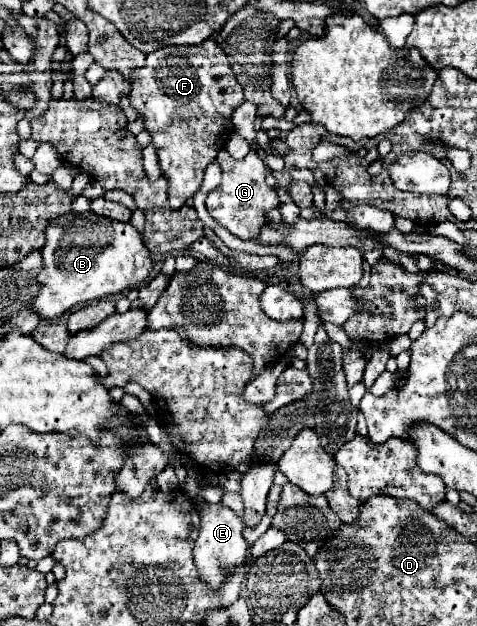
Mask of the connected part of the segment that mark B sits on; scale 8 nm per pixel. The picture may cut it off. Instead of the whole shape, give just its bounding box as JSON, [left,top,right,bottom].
[33,213,153,317]

